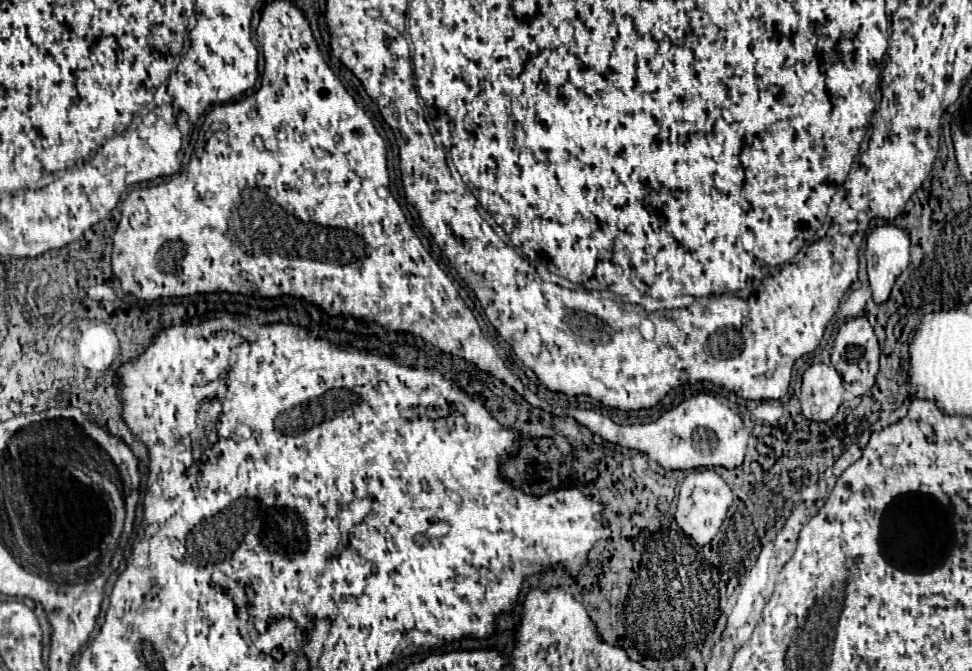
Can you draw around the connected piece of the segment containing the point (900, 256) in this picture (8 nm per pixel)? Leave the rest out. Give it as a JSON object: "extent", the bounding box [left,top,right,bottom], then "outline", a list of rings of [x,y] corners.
{"extent":[866,224,910,302],"outline":[[[884,224],[876,226],[868,236],[866,262],[874,300],[886,302],[896,278],[910,260],[910,234],[904,228]]]}

